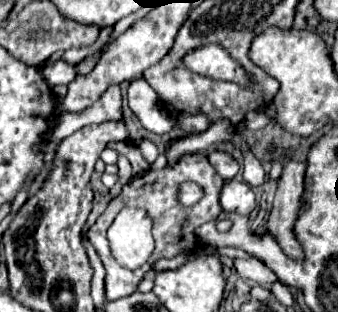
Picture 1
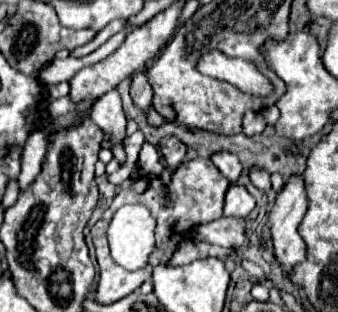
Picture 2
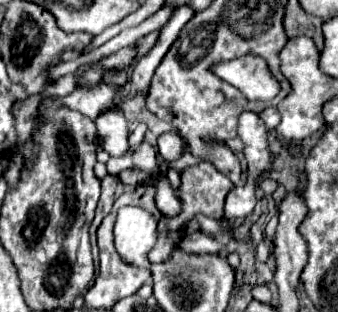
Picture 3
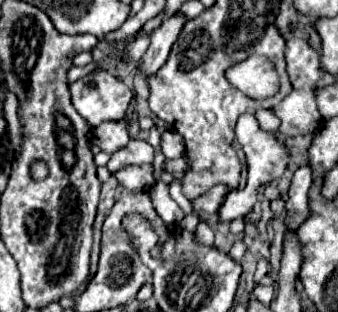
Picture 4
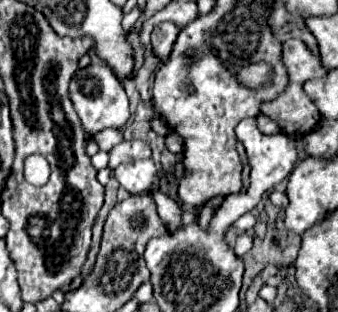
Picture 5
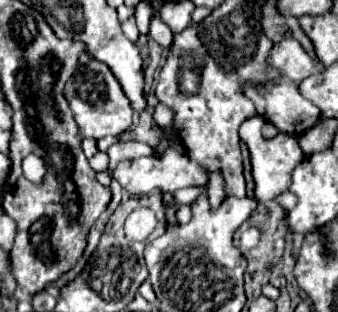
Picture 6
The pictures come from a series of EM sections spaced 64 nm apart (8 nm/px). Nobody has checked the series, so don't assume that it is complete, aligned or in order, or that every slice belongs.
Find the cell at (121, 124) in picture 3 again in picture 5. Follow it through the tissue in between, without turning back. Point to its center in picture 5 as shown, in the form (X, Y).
(109, 137)

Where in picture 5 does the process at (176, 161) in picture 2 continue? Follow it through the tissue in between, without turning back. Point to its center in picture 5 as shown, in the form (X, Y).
(174, 143)

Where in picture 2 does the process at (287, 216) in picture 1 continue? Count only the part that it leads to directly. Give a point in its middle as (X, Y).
(285, 219)

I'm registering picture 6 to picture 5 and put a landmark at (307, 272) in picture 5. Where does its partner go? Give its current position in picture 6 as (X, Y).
(307, 272)

